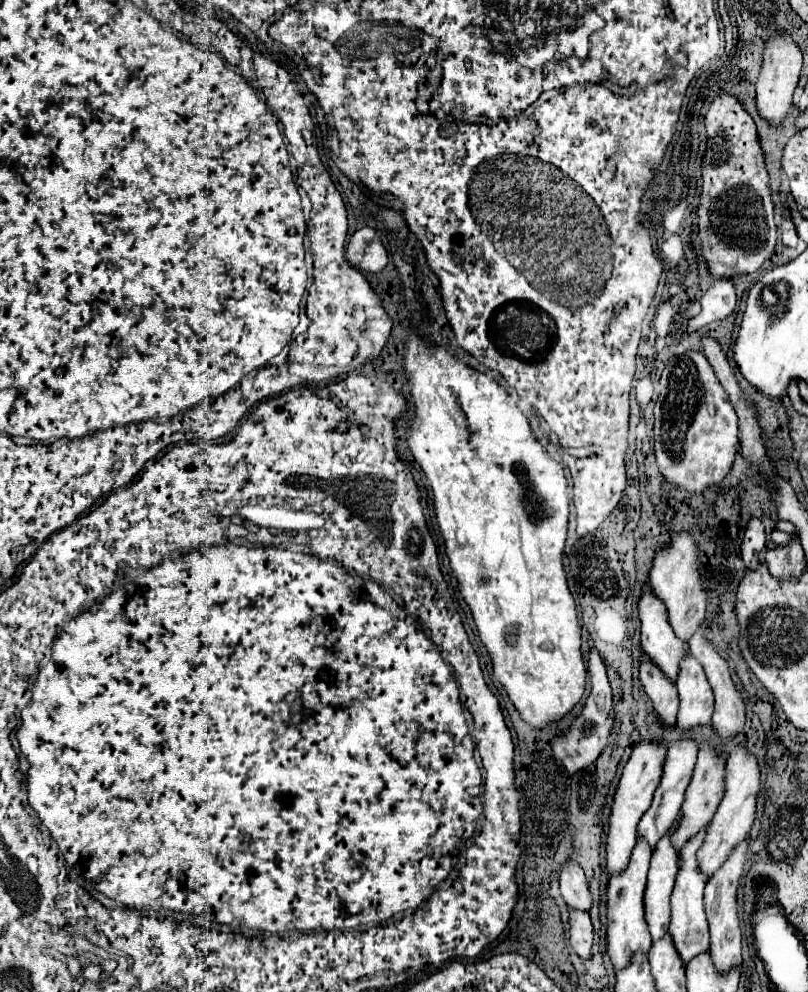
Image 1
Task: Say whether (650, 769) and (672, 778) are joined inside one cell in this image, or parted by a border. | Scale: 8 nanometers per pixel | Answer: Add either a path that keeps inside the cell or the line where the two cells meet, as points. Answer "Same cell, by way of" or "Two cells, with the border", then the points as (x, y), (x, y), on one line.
Two cells, with the border (638, 839), (637, 826), (643, 814), (651, 807), (655, 790), (663, 773), (663, 764), (667, 753), (666, 748)

